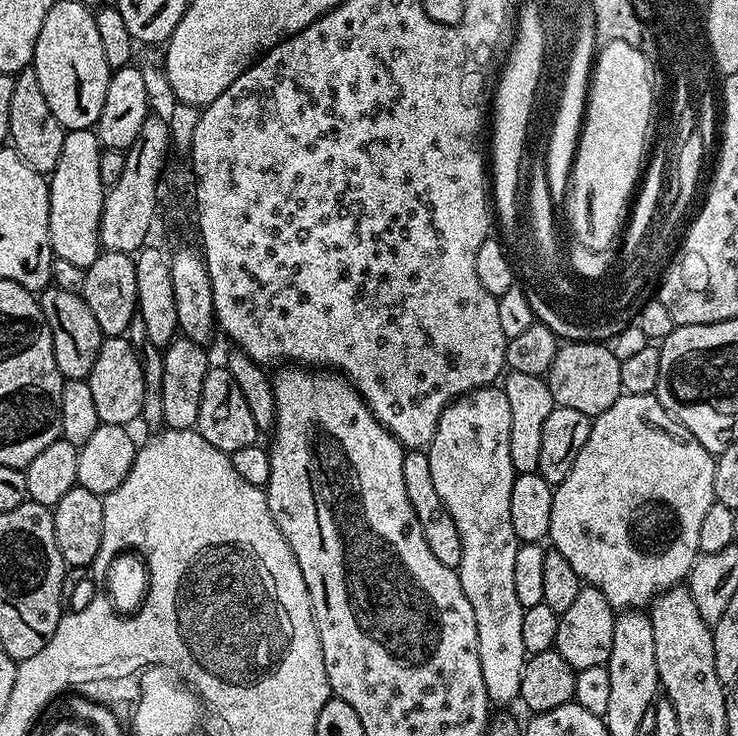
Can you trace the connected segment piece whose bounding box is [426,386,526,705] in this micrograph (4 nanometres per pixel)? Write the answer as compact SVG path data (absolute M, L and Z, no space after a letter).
M503 387L476 388L446 405L426 451L434 490L438 490L438 498L442 498L450 518L454 518L454 526L458 526L458 538L462 538L462 562L458 571L462 590L466 590L466 598L470 606L474 606L482 682L486 682L488 698L493 705L515 705L520 699L520 679L526 653L522 646L524 607L522 602L518 602L514 587L514 554L518 554L521 541L514 534L514 522L510 522L510 490L518 474L510 462L510 402L506 402Z

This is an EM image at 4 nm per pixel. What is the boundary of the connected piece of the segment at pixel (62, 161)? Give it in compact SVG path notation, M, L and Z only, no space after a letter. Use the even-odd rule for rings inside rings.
M92 128L65 131L58 166L47 177L50 194L50 246L55 258L66 258L74 266L89 268L100 256L100 219L106 186L98 170L102 151Z

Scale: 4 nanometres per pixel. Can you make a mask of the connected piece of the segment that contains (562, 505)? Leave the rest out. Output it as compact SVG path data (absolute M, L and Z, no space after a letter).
M622 394L614 402L614 406L610 406L610 410L606 410L601 416L593 419L590 438L586 438L586 446L582 446L582 450L578 450L578 458L574 458L574 466L570 466L570 474L566 474L566 478L561 484L555 485L554 506L550 510L550 530L547 539L552 540L551 547L555 552L562 554L562 558L566 558L566 562L570 562L574 574L578 574L580 581L585 585L599 588L606 598L606 602L610 602L610 606L614 610L643 609L645 606L651 605L659 593L668 588L677 587L694 566L700 552L698 534L702 531L702 517L706 514L706 510L710 510L710 506L716 503L715 469L716 462L713 453L708 452L706 446L702 446L702 442L698 442L698 438L694 438L694 434L690 434L690 430L686 430L686 426L682 426L682 422L675 420L655 395L629 396Z

